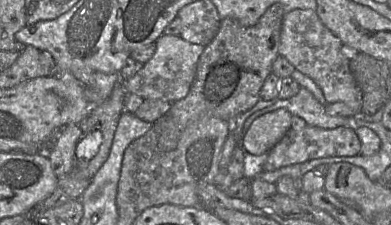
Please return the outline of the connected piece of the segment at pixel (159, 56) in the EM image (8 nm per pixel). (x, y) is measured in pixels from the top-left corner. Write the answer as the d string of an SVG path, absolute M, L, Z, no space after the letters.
M162 34L155 42L152 57L131 78L124 81L126 96L133 93L143 99L160 99L173 103L184 98L195 79L197 63L204 46L186 41L180 35Z

